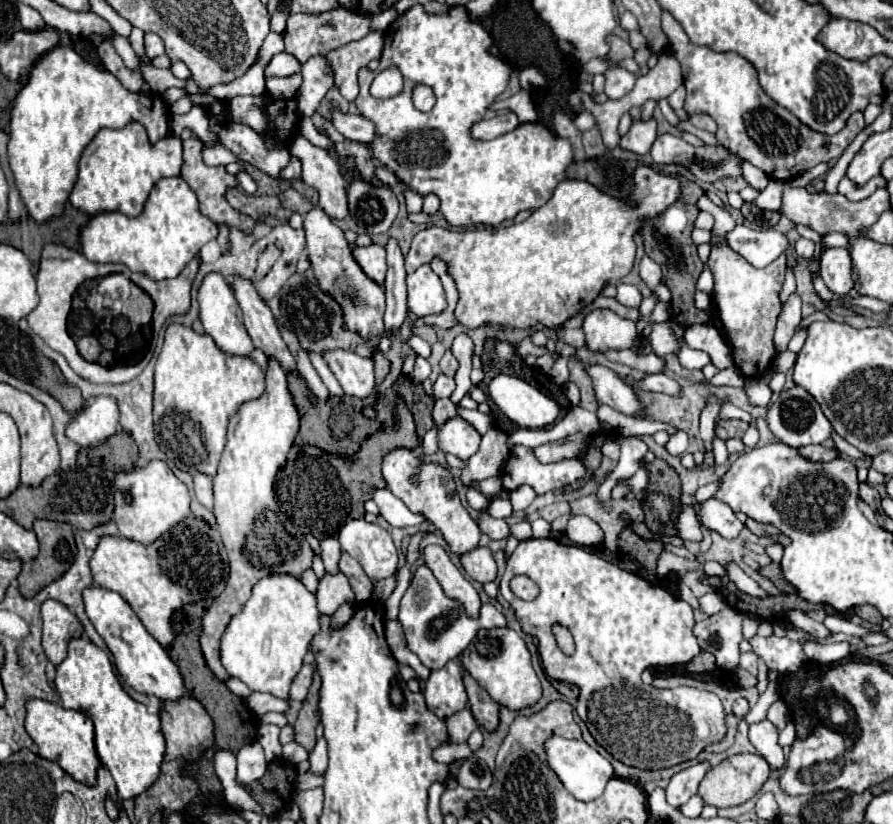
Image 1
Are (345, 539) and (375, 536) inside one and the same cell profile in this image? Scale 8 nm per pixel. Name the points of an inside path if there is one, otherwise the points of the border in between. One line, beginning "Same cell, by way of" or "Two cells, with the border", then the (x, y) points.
Same cell, by way of (360, 529)

